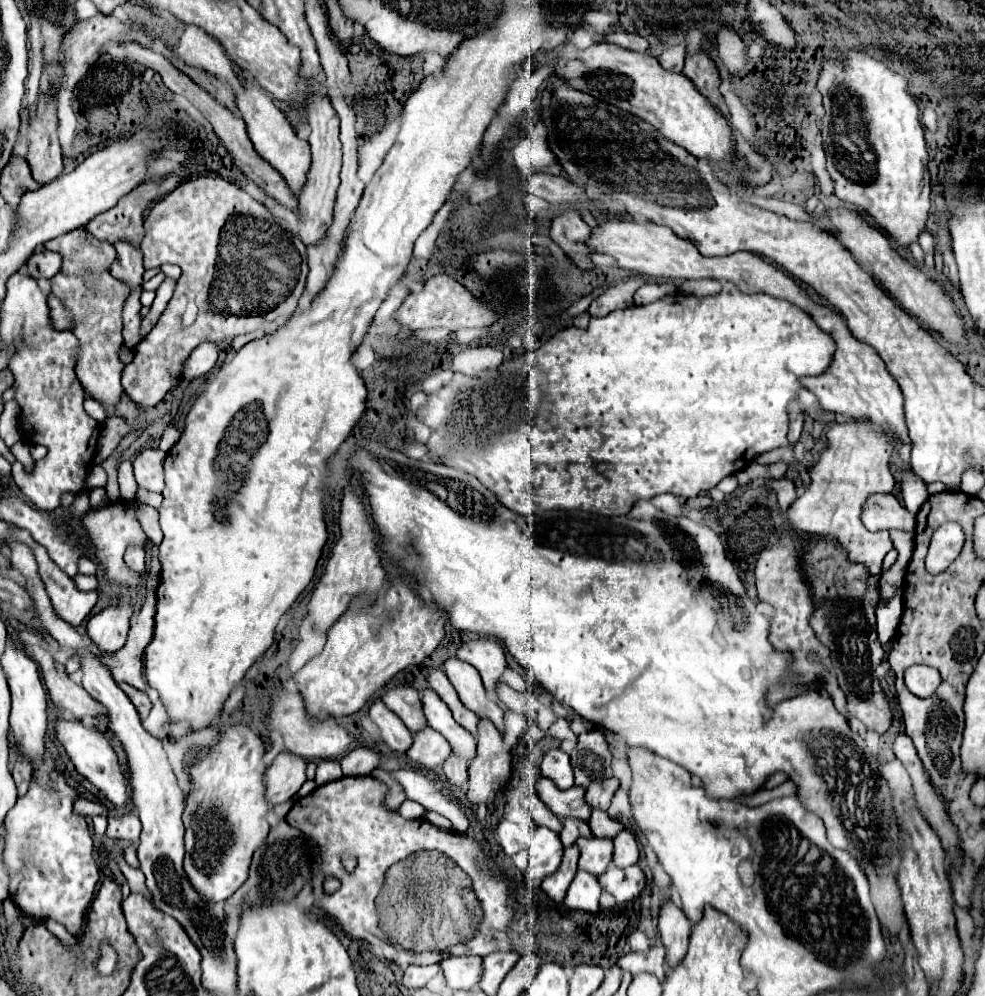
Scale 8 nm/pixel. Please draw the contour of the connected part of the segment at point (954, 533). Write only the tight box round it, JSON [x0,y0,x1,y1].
[925,522,965,574]

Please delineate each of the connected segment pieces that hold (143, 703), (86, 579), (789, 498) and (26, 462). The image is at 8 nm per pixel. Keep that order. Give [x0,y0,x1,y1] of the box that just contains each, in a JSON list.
[[119,684,151,720],[73,574,97,590],[767,478,797,516],[11,442,35,466]]

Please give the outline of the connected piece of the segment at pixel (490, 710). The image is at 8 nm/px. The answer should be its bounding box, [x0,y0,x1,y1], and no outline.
[443,658,505,732]

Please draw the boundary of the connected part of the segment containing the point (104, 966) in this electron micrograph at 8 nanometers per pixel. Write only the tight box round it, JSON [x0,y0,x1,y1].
[97,946,117,974]

